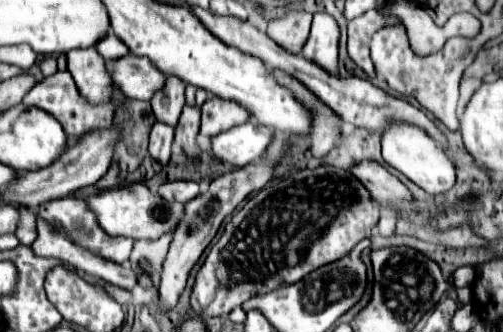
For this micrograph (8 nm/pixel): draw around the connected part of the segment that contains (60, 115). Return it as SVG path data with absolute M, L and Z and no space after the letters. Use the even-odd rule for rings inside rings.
M57 71L49 77L45 77L43 81L39 81L25 97L23 103L25 105L35 105L45 109L47 113L51 113L61 127L65 129L67 135L83 135L85 131L93 131L93 129L109 129L113 123L113 117L117 113L117 109L127 101L127 97L121 93L121 89L115 87L113 83L113 101L111 103L101 103L101 105L89 105L89 101L85 101L85 97L79 95L79 89L71 77L69 71Z

